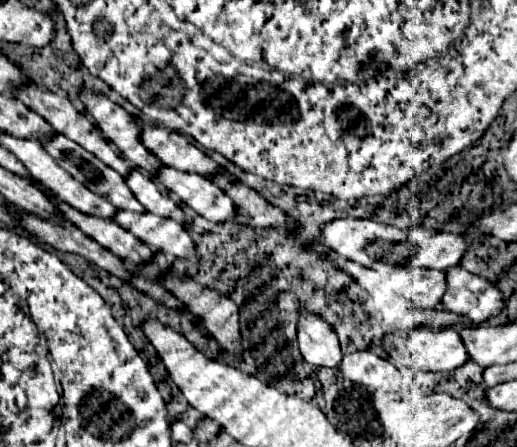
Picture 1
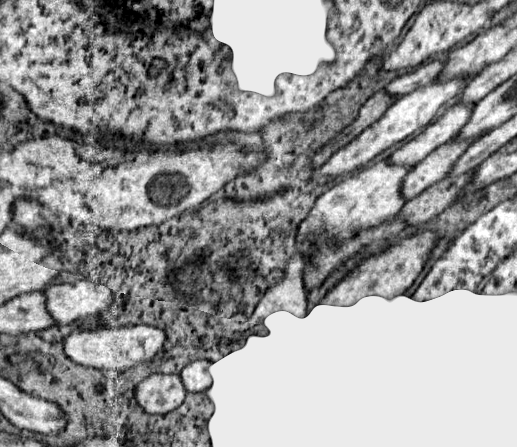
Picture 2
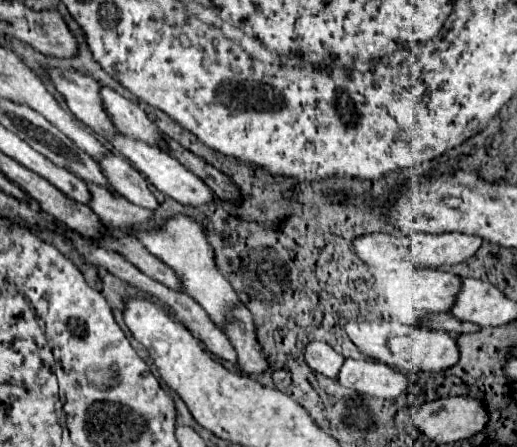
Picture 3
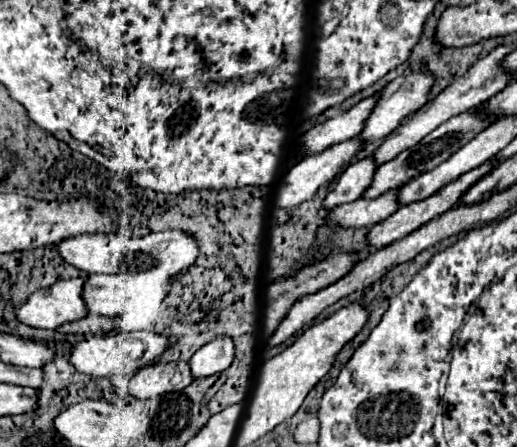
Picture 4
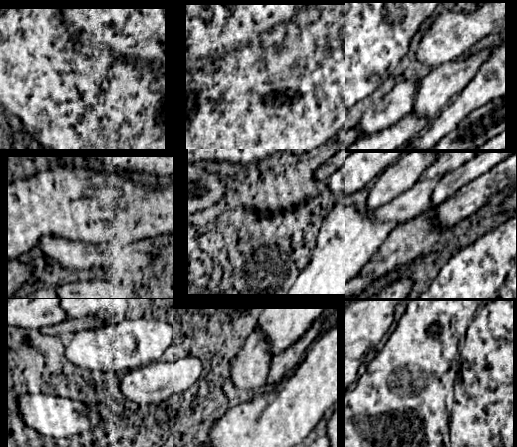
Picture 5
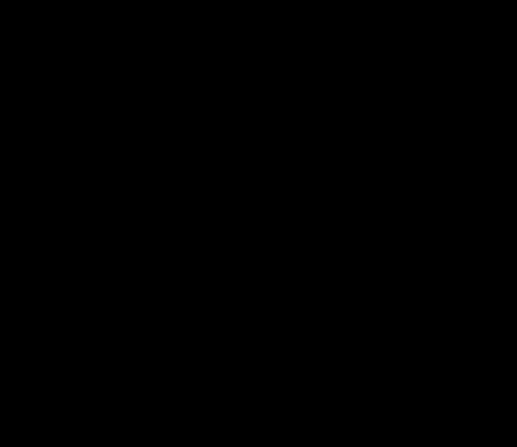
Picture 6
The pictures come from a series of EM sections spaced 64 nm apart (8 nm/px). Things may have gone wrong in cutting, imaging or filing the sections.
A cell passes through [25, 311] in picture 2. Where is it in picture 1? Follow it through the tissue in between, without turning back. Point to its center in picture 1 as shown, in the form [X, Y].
[477, 300]

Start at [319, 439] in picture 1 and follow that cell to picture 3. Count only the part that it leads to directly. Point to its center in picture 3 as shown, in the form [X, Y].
[231, 406]

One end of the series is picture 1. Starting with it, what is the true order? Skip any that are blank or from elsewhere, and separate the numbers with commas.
1, 4, 3, 5, 2

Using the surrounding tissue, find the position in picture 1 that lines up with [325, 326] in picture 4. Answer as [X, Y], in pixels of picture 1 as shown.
[172, 332]

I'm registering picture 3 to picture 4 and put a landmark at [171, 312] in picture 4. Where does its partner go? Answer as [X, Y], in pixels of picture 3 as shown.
[366, 306]

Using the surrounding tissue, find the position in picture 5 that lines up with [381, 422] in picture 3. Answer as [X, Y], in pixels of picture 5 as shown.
[142, 423]

